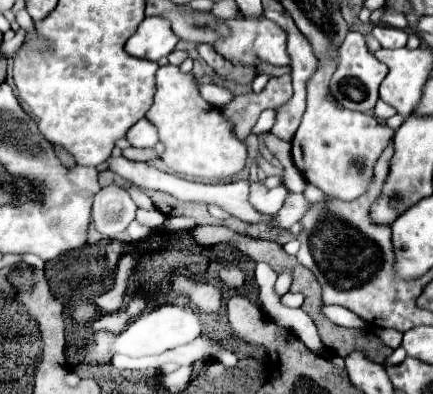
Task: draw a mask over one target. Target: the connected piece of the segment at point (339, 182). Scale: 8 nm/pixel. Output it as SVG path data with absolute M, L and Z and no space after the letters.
M330 51L330 55L326 59L318 59L318 67L316 67L314 75L306 81L306 93L308 93L306 113L304 113L302 123L300 123L300 127L298 127L298 131L292 139L292 159L294 159L294 165L300 169L300 173L306 177L308 183L316 185L326 195L334 195L338 199L352 201L366 191L370 177L372 177L372 167L374 167L376 159L380 157L380 153L386 149L386 145L392 141L394 129L378 123L374 115L344 109L338 101L334 101L334 97L328 91L328 81L334 73L336 63L338 63L338 51Z

